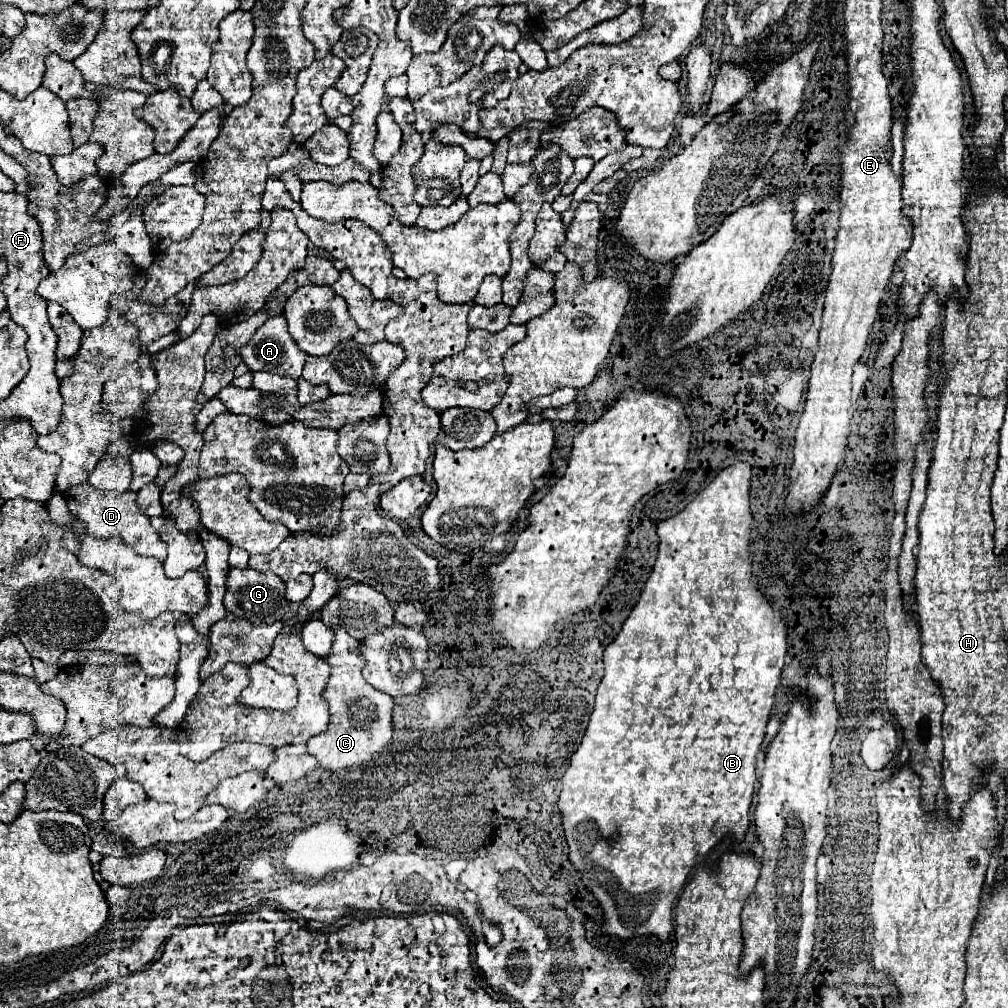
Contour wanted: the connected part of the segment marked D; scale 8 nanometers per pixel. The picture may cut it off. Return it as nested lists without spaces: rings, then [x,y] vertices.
[[[83,482],[79,486],[73,486],[69,488],[63,498],[67,500],[67,506],[69,506],[69,512],[73,516],[77,516],[83,524],[85,524],[85,530],[99,538],[99,540],[119,540],[119,542],[125,542],[127,546],[131,546],[137,554],[141,556],[153,556],[157,560],[165,560],[167,556],[167,548],[165,548],[165,542],[157,536],[157,532],[153,530],[151,522],[149,522],[149,516],[145,516],[137,504],[135,504],[135,494],[133,490],[127,490],[127,492],[105,492],[105,490],[97,490],[93,488],[89,482]]]

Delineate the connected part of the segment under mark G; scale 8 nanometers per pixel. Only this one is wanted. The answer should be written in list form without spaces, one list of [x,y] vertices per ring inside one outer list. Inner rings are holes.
[[[231,568],[227,578],[227,594],[225,594],[225,608],[239,618],[249,620],[253,626],[273,624],[281,620],[281,616],[289,608],[289,600],[281,600],[281,580],[273,572],[255,572],[255,570],[241,570]]]

